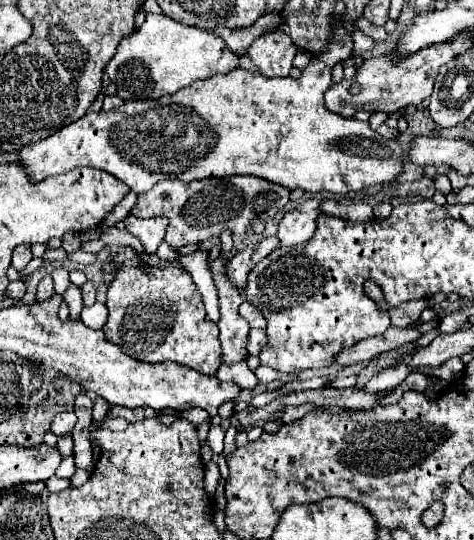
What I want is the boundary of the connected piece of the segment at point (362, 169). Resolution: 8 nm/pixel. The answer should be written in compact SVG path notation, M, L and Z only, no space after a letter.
M334 26L332 28L332 38L328 42L328 46L316 54L312 58L312 62L302 70L302 76L300 78L266 78L262 74L254 74L250 70L244 70L244 68L236 68L228 74L216 74L212 78L206 78L206 80L198 80L194 82L190 88L184 88L172 96L164 96L164 98L158 98L158 100L128 100L124 102L122 108L118 110L112 110L112 112L88 112L84 114L84 118L64 126L62 130L58 130L56 134L40 140L40 142L32 142L24 148L20 148L18 152L18 164L24 168L26 176L32 178L32 182L42 182L44 178L48 176L54 176L54 174L60 174L60 172L68 172L72 168L82 168L82 166L90 166L90 168L98 168L98 170L106 170L110 174L114 174L116 178L120 178L124 184L130 186L130 190L134 190L136 194L144 194L148 192L156 182L162 182L162 180L180 180L180 182L194 182L194 180L204 180L204 178L222 178L222 176L232 176L232 174L254 174L254 176L260 176L260 178L266 178L270 182L278 182L280 186L286 186L288 190L294 190L294 188L302 188L304 192L312 192L312 194L318 194L318 192L332 192L332 194L350 194L350 192L360 192L364 188L370 188L374 184L392 184L400 172L402 172L402 164L404 164L404 150L398 142L398 138L382 138L378 132L374 132L370 128L370 124L366 122L360 122L356 118L344 118L344 116L338 116L330 110L326 110L324 106L324 92L330 88L330 70L332 66L344 62L346 58L352 56L352 34L344 28L344 26Z

